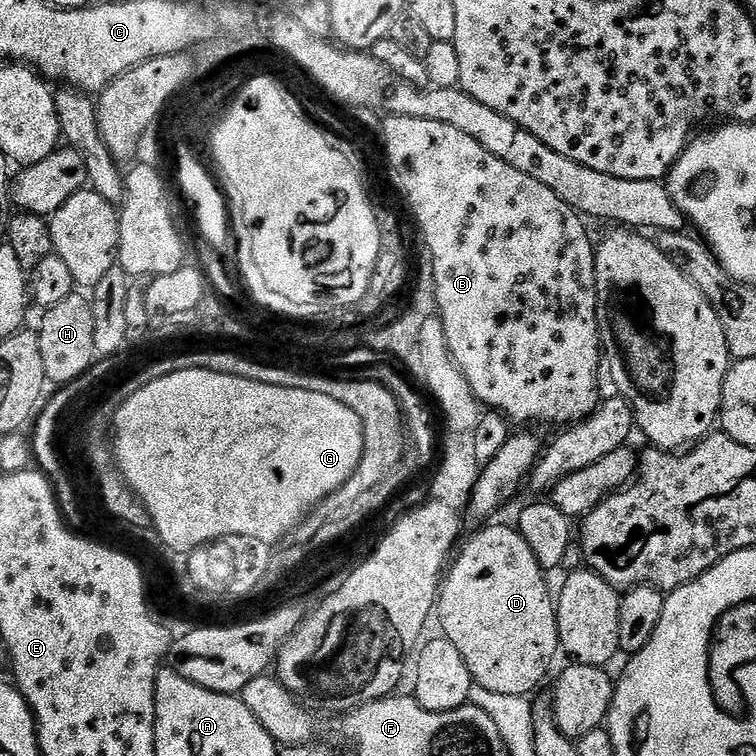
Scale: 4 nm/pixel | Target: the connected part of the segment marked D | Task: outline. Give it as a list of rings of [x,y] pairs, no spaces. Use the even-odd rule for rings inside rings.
[[[489,523],[487,526],[484,526],[489,526],[489,528],[484,528],[481,532],[474,533],[468,541],[465,539],[462,547],[459,549],[458,555],[451,561],[450,567],[447,569],[446,575],[440,585],[438,620],[440,616],[440,628],[444,631],[441,632],[443,639],[449,640],[458,650],[458,654],[462,654],[462,662],[466,662],[466,670],[470,670],[473,684],[486,687],[497,694],[528,698],[532,696],[531,692],[547,678],[548,671],[552,668],[552,659],[555,658],[556,652],[558,656],[558,653],[561,651],[558,618],[556,617],[556,602],[553,593],[548,593],[548,580],[544,577],[547,576],[546,570],[538,562],[538,558],[534,558],[534,552],[530,550],[530,546],[526,546],[526,538],[522,538],[520,531],[513,527],[513,525],[511,528],[508,524],[491,524]]]

